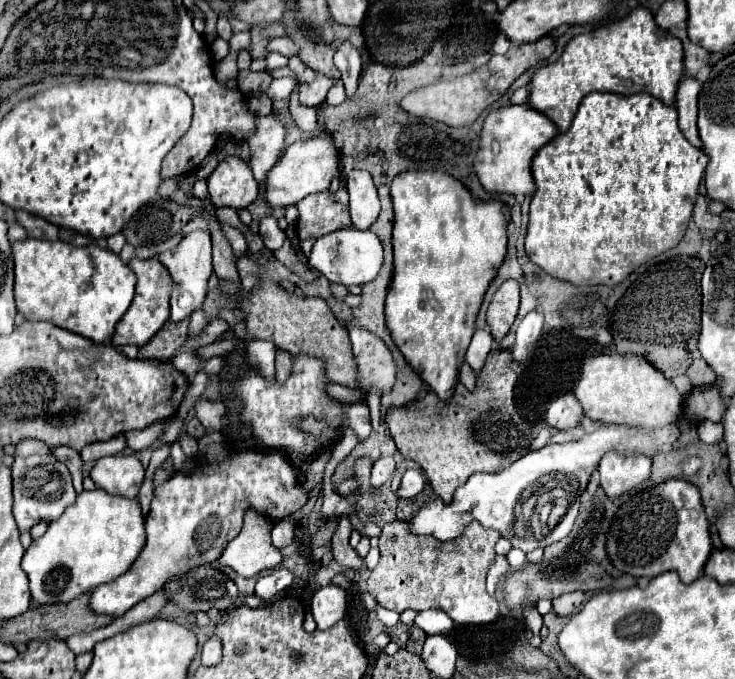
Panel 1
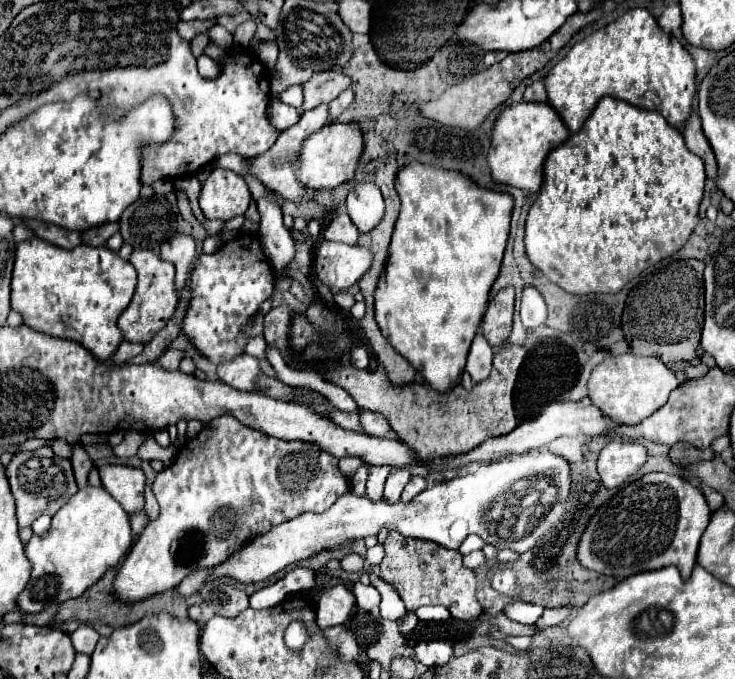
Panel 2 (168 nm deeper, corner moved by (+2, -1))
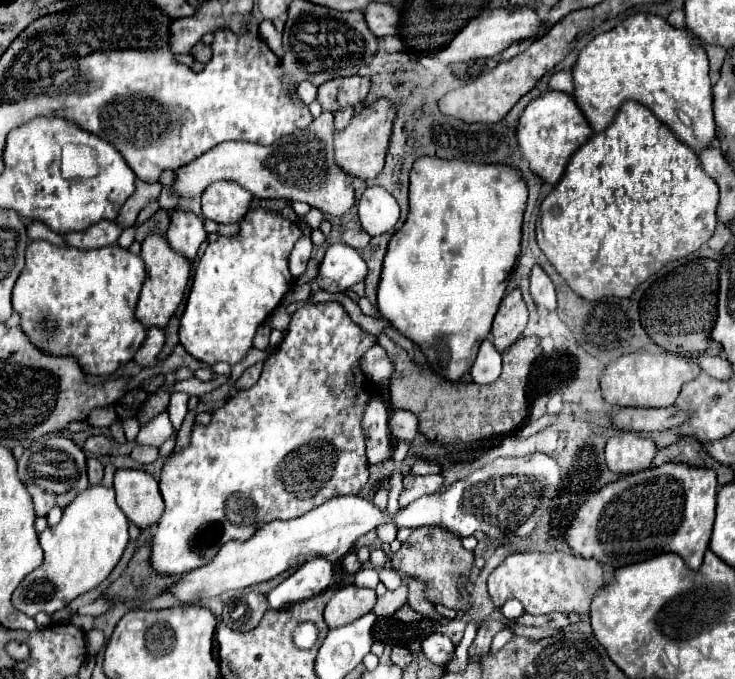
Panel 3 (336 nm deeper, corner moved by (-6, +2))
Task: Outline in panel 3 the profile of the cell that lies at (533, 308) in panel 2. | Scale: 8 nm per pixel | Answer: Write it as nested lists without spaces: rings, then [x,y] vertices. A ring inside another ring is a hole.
[[[540,266],[532,268],[530,274],[530,296],[534,300],[534,304],[546,312],[554,312],[556,310],[556,292],[554,292],[554,284],[552,280],[544,274],[544,270]]]

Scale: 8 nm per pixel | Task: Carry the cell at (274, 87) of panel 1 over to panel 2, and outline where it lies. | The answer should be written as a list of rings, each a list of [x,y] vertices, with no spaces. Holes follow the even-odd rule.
[[[290,87],[290,89],[286,89],[284,93],[278,95],[278,99],[284,101],[284,103],[288,103],[288,105],[292,105],[292,107],[300,107],[302,105],[302,87]]]

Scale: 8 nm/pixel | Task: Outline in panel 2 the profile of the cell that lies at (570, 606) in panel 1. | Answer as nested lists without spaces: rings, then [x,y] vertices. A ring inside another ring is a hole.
[[[560,607],[560,609],[544,609],[542,617],[534,623],[534,627],[538,631],[546,629],[546,627],[554,627],[554,625],[560,625],[562,621],[566,621],[570,615],[570,609],[568,607]]]

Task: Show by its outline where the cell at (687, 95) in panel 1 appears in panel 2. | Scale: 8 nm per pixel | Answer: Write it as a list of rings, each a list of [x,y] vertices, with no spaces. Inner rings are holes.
[[[696,113],[690,115],[688,123],[686,123],[686,129],[682,131],[684,135],[684,141],[686,141],[686,147],[694,153],[694,155],[700,155],[704,165],[706,165],[706,175],[710,179],[716,179],[718,177],[718,169],[716,169],[716,157],[712,153],[712,147],[708,143],[708,139],[704,137],[702,133],[702,123],[700,123],[700,117],[696,117]]]

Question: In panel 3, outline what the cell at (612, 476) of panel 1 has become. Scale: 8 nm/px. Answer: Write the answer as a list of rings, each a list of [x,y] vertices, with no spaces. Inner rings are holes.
[[[622,432],[620,436],[610,438],[606,444],[606,464],[616,474],[648,470],[654,454],[656,454],[654,442],[632,432]]]

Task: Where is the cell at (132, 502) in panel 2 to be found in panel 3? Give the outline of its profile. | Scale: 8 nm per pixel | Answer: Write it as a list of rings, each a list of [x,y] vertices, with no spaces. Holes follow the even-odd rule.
[[[132,468],[116,470],[114,490],[118,506],[138,528],[148,528],[160,520],[164,502],[158,482],[148,472]]]

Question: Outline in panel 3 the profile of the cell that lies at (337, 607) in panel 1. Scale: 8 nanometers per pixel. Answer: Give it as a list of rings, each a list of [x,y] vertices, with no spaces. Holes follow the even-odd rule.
[[[354,584],[340,588],[324,610],[324,622],[328,628],[340,628],[356,618],[368,614],[376,604],[376,592],[368,588],[358,588]]]

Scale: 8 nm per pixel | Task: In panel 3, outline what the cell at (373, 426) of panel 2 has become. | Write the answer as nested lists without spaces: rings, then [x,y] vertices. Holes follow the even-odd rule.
[[[392,410],[388,416],[388,428],[396,440],[412,442],[418,432],[418,418],[406,410]]]

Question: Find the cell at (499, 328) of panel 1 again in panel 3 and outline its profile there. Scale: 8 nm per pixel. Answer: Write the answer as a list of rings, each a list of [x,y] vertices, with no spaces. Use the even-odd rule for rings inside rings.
[[[514,288],[500,302],[500,308],[498,308],[496,318],[494,318],[492,342],[494,342],[496,350],[504,352],[510,344],[514,344],[522,336],[522,332],[526,328],[526,322],[528,322],[526,304],[520,296],[520,290]]]

